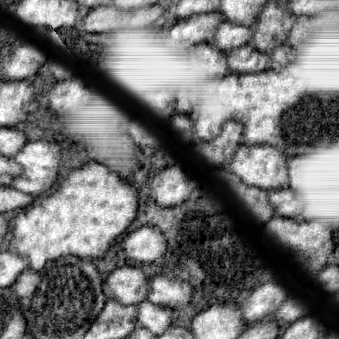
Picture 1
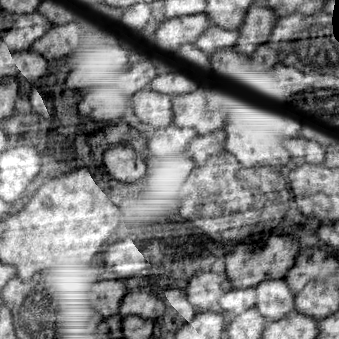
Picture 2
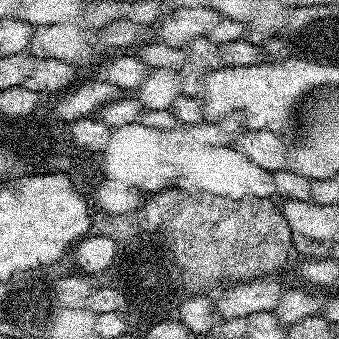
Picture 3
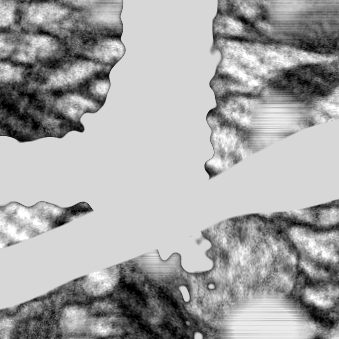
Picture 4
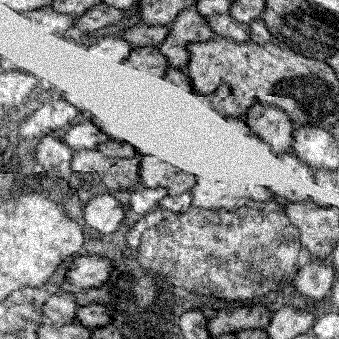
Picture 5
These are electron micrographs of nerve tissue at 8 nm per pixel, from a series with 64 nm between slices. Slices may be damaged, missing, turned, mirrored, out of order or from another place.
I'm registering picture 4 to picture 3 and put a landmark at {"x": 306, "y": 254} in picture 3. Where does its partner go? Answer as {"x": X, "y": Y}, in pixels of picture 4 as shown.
{"x": 314, "y": 279}

